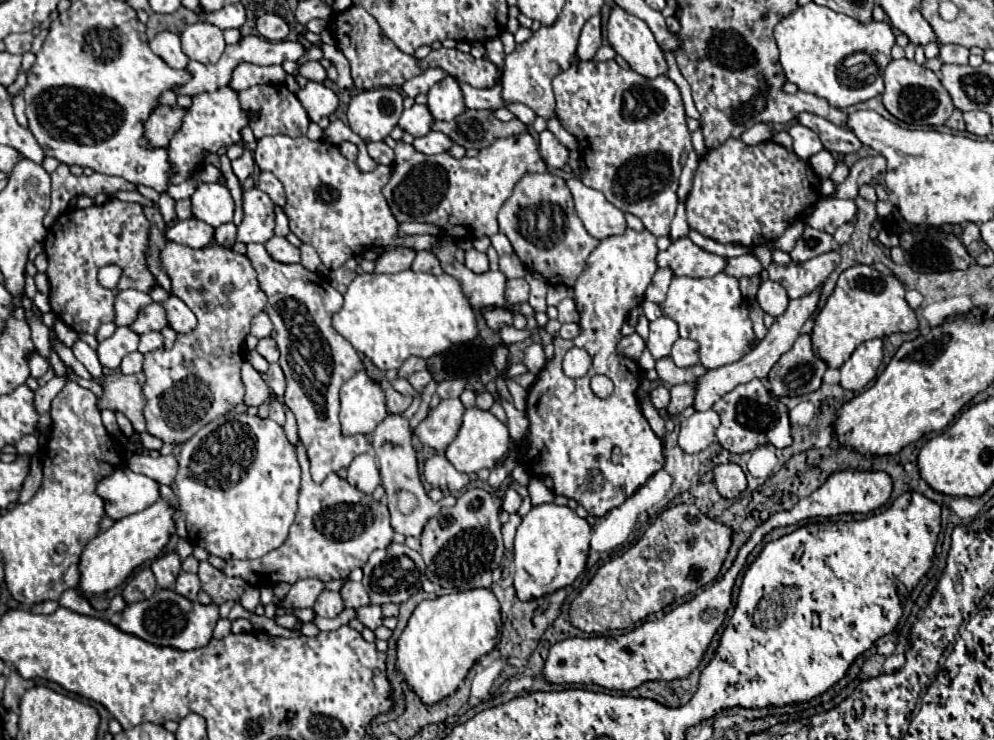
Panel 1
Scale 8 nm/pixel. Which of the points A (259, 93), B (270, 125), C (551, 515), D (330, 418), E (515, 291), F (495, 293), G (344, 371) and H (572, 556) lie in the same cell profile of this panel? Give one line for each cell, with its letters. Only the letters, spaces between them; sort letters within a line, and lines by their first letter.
A B
C H
D G
E
F

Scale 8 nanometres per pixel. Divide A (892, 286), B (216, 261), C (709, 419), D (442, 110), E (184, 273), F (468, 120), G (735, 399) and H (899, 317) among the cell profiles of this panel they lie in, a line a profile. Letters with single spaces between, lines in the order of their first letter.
A H
B E
C
D
F
G

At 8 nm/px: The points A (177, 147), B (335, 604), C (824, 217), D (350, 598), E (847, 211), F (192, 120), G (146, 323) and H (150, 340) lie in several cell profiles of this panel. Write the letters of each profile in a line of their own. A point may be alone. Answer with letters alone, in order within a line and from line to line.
A F
B
C E
D
G
H

